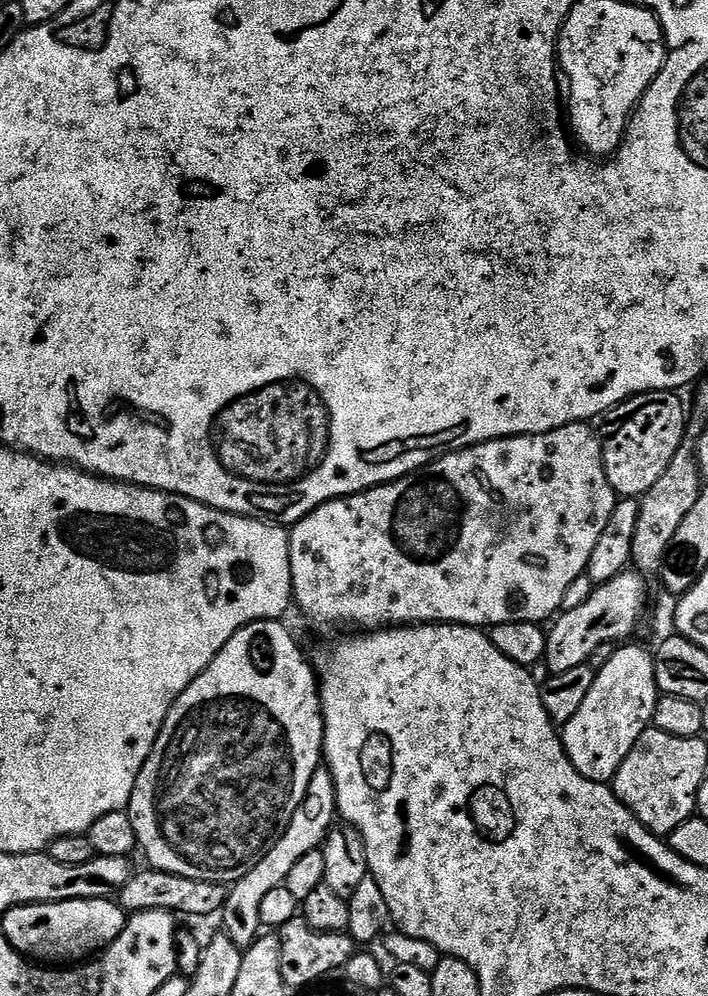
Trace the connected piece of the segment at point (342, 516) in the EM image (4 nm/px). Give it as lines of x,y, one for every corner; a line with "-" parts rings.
591,423
567,424
558,430
550,430
533,436
507,436
501,440
487,440
457,452
448,452
438,457
425,468
410,473
389,484
379,484
366,492
353,496
339,496
337,500
318,506
306,518
291,525
290,574
295,607
308,620
332,628
335,624
361,624
364,630
379,630
385,626
411,626
413,624
467,624
469,626
491,626
502,622
551,621
562,609
562,594
579,576
588,571
590,554
610,514
614,510
618,495
607,481
604,469
603,446
597,429

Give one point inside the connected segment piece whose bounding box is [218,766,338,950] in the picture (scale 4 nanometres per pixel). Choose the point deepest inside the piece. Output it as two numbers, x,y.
240,916

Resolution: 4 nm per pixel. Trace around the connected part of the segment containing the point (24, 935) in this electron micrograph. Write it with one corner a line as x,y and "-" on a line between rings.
115,899
67,900
57,904
23,904
2,918
2,935
21,956
33,962
84,962
122,934
126,913

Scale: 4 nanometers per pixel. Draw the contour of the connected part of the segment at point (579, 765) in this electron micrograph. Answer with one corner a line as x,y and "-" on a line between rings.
632,643
617,647
610,662
596,673
594,686
590,686
590,694
578,706
578,714
562,728
568,761
582,778
590,778
595,784
611,785
615,781
626,754
630,754
638,738
652,724
656,709
656,661
649,649
647,652

